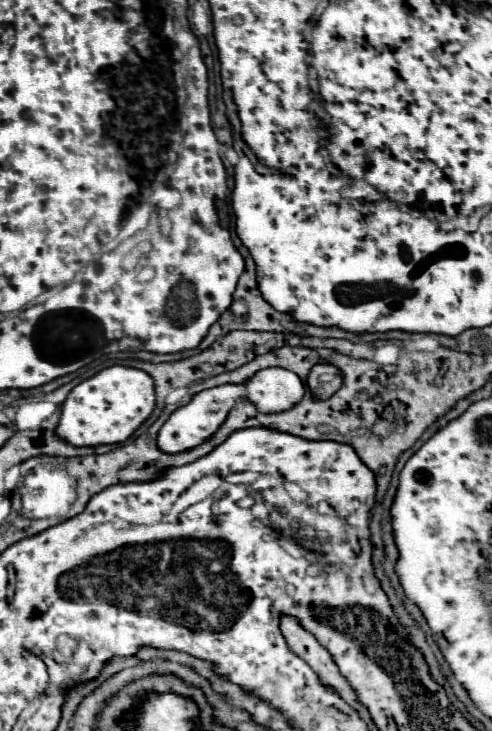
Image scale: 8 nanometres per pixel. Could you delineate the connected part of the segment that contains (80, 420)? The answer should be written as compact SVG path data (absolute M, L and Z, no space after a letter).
M112 366L96 376L80 382L60 406L60 422L56 426L56 436L72 446L102 446L120 444L128 440L134 430L152 414L156 402L152 378L128 366Z

